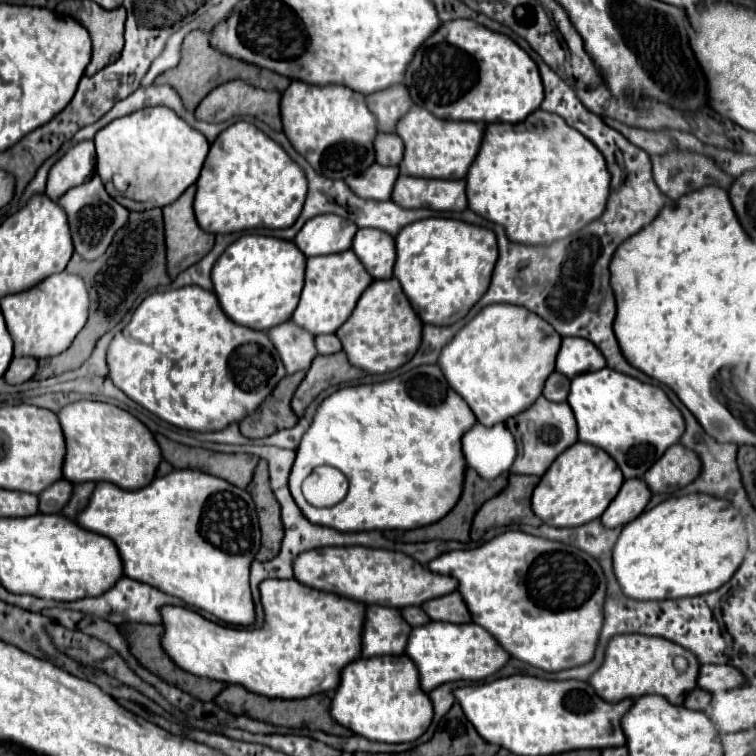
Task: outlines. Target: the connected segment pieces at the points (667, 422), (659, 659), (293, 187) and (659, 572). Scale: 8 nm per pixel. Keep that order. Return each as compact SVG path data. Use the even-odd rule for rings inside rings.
M611 368L575 376L567 402L577 418L579 440L611 454L625 480L641 478L685 432L681 412L659 386L639 382Z
M625 634L613 636L605 650L603 664L591 674L589 684L605 702L619 702L623 698L637 698L645 694L659 694L671 704L683 704L685 694L695 688L695 678L699 674L697 658L685 648L667 642L659 636L641 636L641 634ZM677 656L687 658L687 670L677 670L673 660Z
M237 122L223 130L211 144L209 156L197 180L195 216L213 234L229 234L249 228L289 228L299 218L307 198L307 176L279 142L249 122Z
M707 494L669 498L625 524L613 546L613 572L627 598L667 600L713 592L741 566L747 532L741 512Z

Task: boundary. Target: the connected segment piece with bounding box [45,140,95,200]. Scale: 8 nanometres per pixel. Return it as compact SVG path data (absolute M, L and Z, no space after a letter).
M83 140L71 146L49 170L47 190L49 198L61 198L69 188L83 184L95 170L95 144L93 140Z

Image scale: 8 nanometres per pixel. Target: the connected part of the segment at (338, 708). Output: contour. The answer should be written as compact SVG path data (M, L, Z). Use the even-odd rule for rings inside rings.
M403 656L359 658L341 672L341 684L331 702L331 718L353 734L375 742L413 742L431 724L431 700L419 690L415 666Z

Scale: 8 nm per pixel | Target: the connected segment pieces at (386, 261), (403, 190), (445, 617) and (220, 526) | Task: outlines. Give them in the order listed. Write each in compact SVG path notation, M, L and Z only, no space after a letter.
M359 228L351 250L357 254L365 270L375 280L385 280L393 276L395 266L395 240L389 234L371 228Z
M401 176L391 200L399 202L403 208L463 212L467 208L465 180L425 180Z
M451 592L441 598L427 600L421 606L431 620L441 620L441 622L453 622L453 624L465 624L471 622L469 610L461 598L459 592Z
M173 470L167 476L157 476L151 484L139 490L123 490L109 482L97 482L87 506L77 514L77 524L115 542L127 578L147 582L227 624L253 624L255 606L249 590L249 566L255 550L259 550L261 532L255 504L243 488L231 486L221 478L199 470Z

